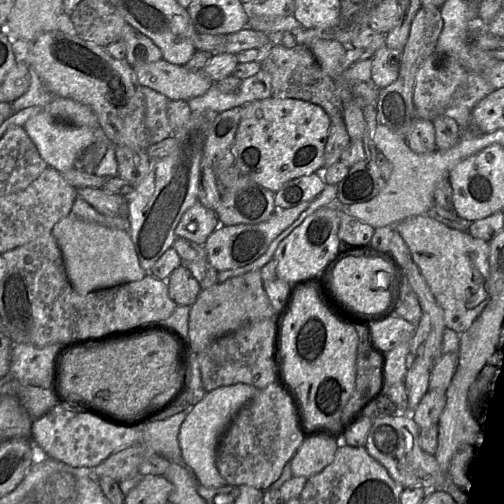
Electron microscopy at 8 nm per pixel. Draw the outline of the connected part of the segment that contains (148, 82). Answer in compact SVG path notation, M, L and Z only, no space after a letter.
M163 58L132 68L141 86L149 87L170 100L191 100L205 94L213 85L204 71L193 71Z

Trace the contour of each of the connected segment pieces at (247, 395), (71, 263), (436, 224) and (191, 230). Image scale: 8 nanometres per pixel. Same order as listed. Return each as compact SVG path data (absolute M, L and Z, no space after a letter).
M238 383L230 386L219 387L210 392L206 392L204 398L192 407L180 428L179 446L182 452L184 462L188 465L189 470L197 481L204 487L220 488L227 485L226 480L220 474L216 466L216 453L220 439L227 427L230 425L236 414L257 394L258 391L254 386Z
M69 214L53 227L51 233L61 249L68 280L81 295L140 281L146 276L127 231L87 222Z
M429 215L408 218L394 226L405 242L409 253L430 287L438 304L443 309L446 327L461 334L468 330L488 304L488 281L490 259L488 243L474 238L469 232L450 229Z
M197 202L183 215L175 229L177 238L204 245L208 237L220 226L215 212Z

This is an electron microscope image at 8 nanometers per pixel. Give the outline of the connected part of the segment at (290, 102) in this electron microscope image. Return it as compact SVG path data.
M269 97L245 104L233 153L235 166L251 181L273 192L287 182L324 169L330 117L319 105L295 98Z

